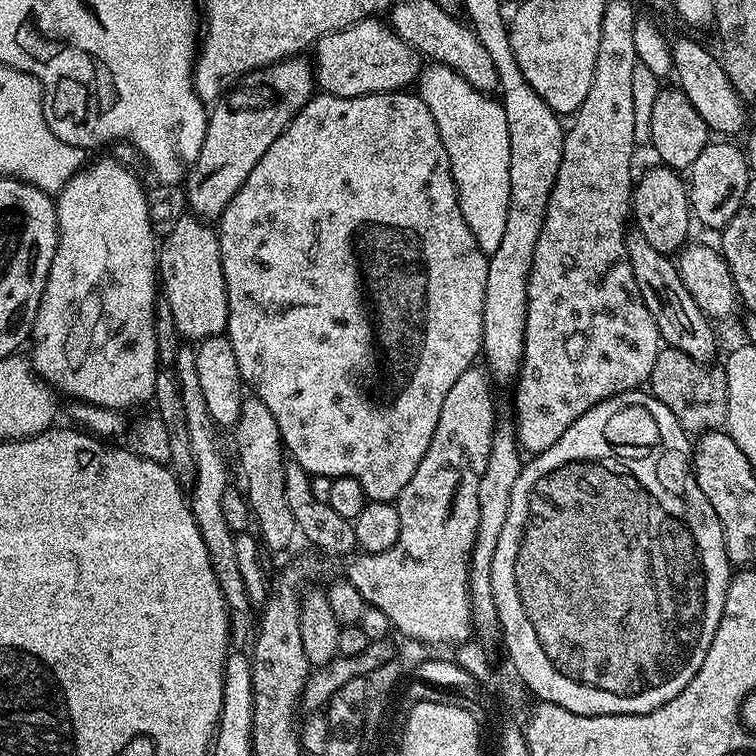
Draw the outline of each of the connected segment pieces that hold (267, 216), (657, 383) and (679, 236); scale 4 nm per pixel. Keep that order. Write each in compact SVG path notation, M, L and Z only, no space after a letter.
M401 90L399 92L375 92L365 96L354 98L342 98L341 96L329 96L327 94L313 95L312 99L304 103L303 108L296 117L288 123L266 154L258 158L258 164L250 170L250 176L242 182L238 194L230 198L226 210L220 215L218 221L218 235L220 237L220 253L222 254L222 270L226 278L226 294L228 295L228 327L226 335L230 346L234 346L234 358L238 358L238 370L241 381L252 387L251 391L274 414L274 422L278 422L280 438L284 442L287 455L297 460L308 471L309 476L349 476L354 478L362 486L362 490L368 495L369 501L383 500L395 501L402 494L406 482L414 478L414 470L418 470L418 462L430 450L430 438L434 438L438 418L442 414L442 402L446 402L446 394L454 387L454 382L462 378L467 368L473 367L481 355L482 349L482 306L486 298L486 270L488 269L488 256L478 246L470 226L466 226L466 218L462 218L460 203L456 197L456 183L450 170L450 158L446 154L446 146L442 146L442 138L438 134L438 126L434 122L434 114L430 114L430 106L422 102L422 98L415 91Z
M664 346L661 347L658 358L654 358L654 370L646 381L651 395L656 396L658 402L662 402L662 406L666 406L666 410L670 410L670 414L674 414L674 418L678 418L678 426L682 426L682 430L689 434L714 432L727 425L728 383L726 382L726 374L723 367L712 367L716 366L709 366L707 363L690 358L690 354L682 354L682 350L677 348Z
M655 166L639 173L632 190L630 216L634 227L650 241L654 250L665 254L676 254L685 247L689 239L688 227L693 227L694 217L688 206L688 186L685 177L675 168Z

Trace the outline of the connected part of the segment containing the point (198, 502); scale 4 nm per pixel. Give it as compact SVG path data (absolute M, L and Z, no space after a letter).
M190 346L179 347L172 369L181 390L186 426L188 426L188 436L190 436L195 460L194 481L189 495L191 512L194 514L195 521L198 522L207 553L210 554L210 564L214 569L215 577L218 578L219 589L222 590L223 597L226 599L228 612L236 612L240 608L244 608L244 612L256 612L246 593L246 586L243 585L242 574L239 573L238 558L235 557L234 549L235 535L226 525L226 518L223 517L222 496L230 486L230 480L228 480L226 464L216 440L218 429L207 409L202 386L199 385L195 349Z

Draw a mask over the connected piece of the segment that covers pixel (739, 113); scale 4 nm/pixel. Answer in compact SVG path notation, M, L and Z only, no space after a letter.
M680 36L671 41L672 50L672 72L678 81L678 87L681 92L686 94L690 106L698 110L702 122L713 133L721 132L721 137L732 138L735 132L743 133L746 128L744 124L745 101L740 99L740 95L734 90L730 78L726 78L726 70L720 64L715 55L712 56L696 40L687 40Z

